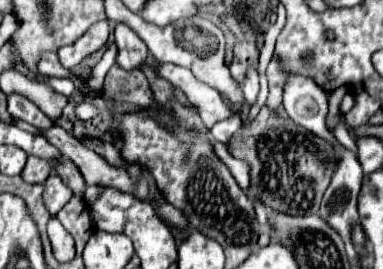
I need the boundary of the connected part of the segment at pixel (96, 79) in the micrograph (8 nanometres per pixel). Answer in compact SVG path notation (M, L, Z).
M113 43L107 47L102 59L93 68L89 81L91 81L91 85L95 85L95 87L97 87L97 91L99 91L99 93L101 93L101 87L103 87L107 72L115 64L116 55L117 46Z

